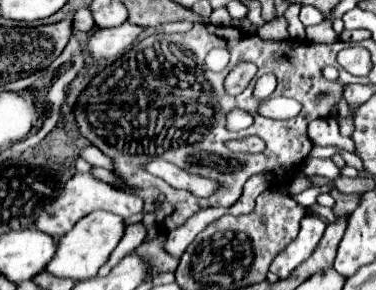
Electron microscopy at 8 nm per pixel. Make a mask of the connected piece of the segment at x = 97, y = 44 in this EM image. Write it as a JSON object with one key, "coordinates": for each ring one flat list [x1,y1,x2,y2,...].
{"coordinates":[[125,21,119,27,97,29,89,37,89,53,95,59,115,59,115,57,121,57,123,53,127,53,133,47,133,43,139,39,139,35,143,31,145,31,145,27,133,25,129,21]]}

